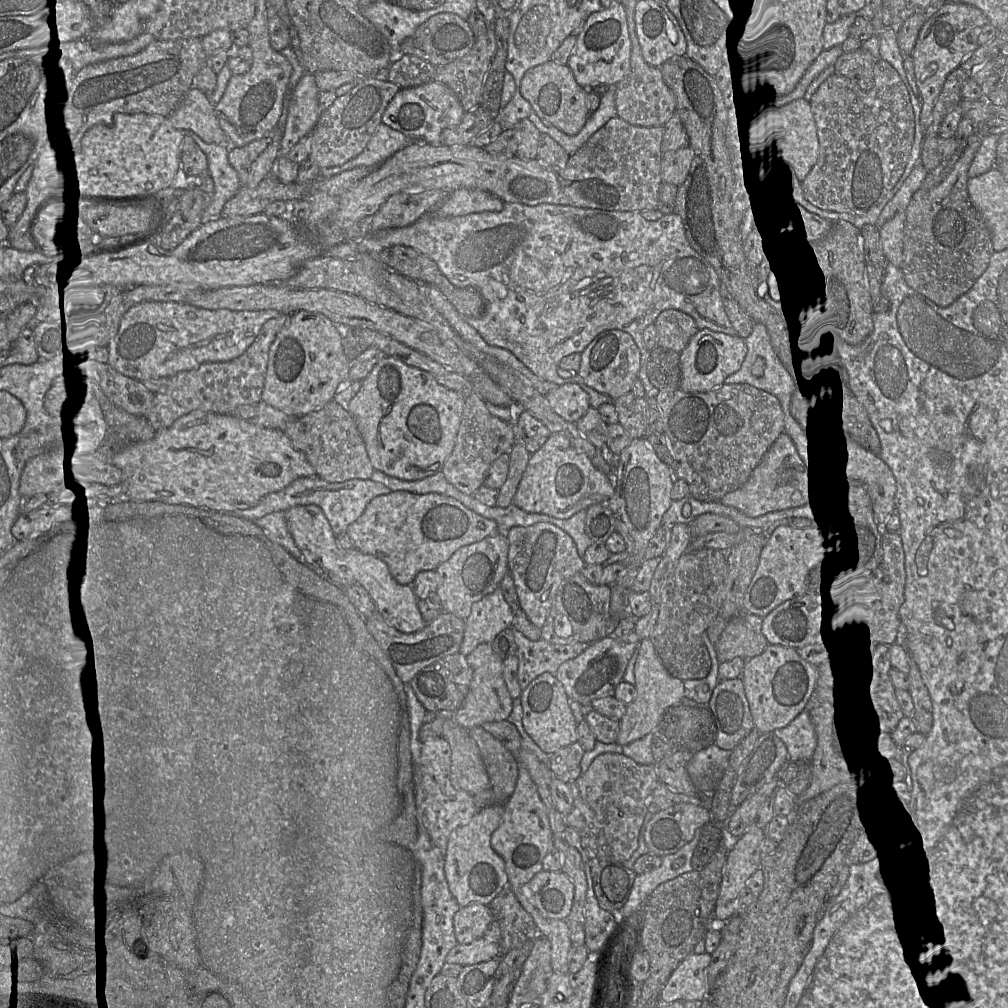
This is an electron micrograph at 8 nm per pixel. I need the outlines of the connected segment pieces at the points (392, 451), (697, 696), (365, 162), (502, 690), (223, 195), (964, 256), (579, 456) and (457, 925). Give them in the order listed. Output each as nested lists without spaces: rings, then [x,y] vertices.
[[[385,356],[362,381],[348,411],[364,440],[373,468],[398,479],[415,481],[442,470],[455,445],[464,406],[465,398],[461,394],[440,385],[429,372]]]
[[[706,631],[702,634],[702,639],[707,647],[711,659],[711,670],[703,679],[683,680],[685,697],[694,700],[698,703],[708,704],[712,695],[713,689],[720,681],[719,678],[719,660],[715,657],[714,645],[710,641]]]
[[[380,123],[365,149],[355,158],[340,166],[321,169],[321,177],[328,178],[356,167],[377,167],[412,140],[403,133]]]
[[[490,643],[479,644],[466,658],[472,669],[469,692],[460,708],[450,718],[466,729],[481,727],[487,722],[508,720],[514,699],[510,696],[503,677],[503,660],[494,652]]]
[[[192,134],[192,137],[207,156],[208,171],[214,182],[214,191],[202,216],[202,223],[206,223],[221,216],[225,204],[236,195],[242,184],[229,163],[226,146],[204,142],[197,134]]]
[[[974,124],[974,133],[968,138],[966,143],[963,145],[963,152],[958,160],[958,162],[955,163],[953,169],[948,174],[948,176],[937,186],[933,188],[923,188],[921,187],[919,190],[917,190],[910,202],[909,205],[905,211],[905,226],[904,226],[904,238],[903,238],[903,251],[902,251],[902,265],[901,270],[904,275],[904,279],[906,284],[912,288],[917,293],[923,295],[924,297],[931,300],[933,303],[940,307],[946,307],[951,305],[953,302],[955,302],[959,297],[961,297],[963,294],[968,292],[975,282],[980,278],[980,276],[985,272],[987,269],[990,258],[992,254],[994,253],[994,250],[992,248],[992,242],[991,242],[991,234],[980,217],[979,213],[976,211],[976,209],[971,204],[971,201],[969,199],[968,191],[967,191],[967,182],[968,182],[968,170],[971,166],[971,163],[981,145],[981,142],[983,138],[986,136],[977,136],[975,134],[975,124]]]
[[[559,433],[551,434],[545,444],[530,455],[513,503],[526,512],[558,519],[568,519],[580,510],[599,503],[609,507],[617,518],[611,477],[597,469],[585,454],[571,445],[566,436]]]
[[[473,902],[466,907],[461,907],[453,919],[457,942],[470,944],[484,937],[484,933],[491,922],[492,916],[487,905]]]

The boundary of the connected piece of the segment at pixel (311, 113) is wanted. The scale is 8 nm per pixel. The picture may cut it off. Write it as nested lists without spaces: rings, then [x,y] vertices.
[[[305,72],[298,81],[288,109],[280,154],[285,155],[301,138],[308,136],[323,110],[319,104],[320,90],[315,75]]]

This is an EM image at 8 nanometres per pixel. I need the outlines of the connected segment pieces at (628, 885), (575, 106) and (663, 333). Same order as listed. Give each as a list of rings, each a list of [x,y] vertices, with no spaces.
[[[592,858],[589,866],[599,906],[617,916],[628,900],[637,875],[620,862]]]
[[[548,61],[531,68],[522,78],[521,94],[530,103],[537,115],[567,135],[577,135],[584,128],[591,115],[588,90],[576,82],[568,65],[559,65],[553,61]]]
[[[676,309],[662,311],[654,324],[658,333],[658,346],[679,353],[699,331],[692,316]]]

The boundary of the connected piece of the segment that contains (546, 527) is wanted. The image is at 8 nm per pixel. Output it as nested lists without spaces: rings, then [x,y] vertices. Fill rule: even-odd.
[[[547,522],[531,526],[515,526],[506,532],[509,540],[509,574],[512,576],[520,608],[541,629],[549,615],[560,586],[581,572],[586,563],[578,554],[575,542],[561,528]]]

